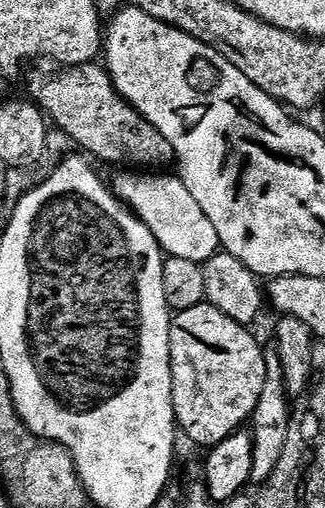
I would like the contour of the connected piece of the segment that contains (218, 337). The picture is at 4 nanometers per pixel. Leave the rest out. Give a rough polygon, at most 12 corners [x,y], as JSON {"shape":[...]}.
{"shape":[[206,303],[171,318],[175,424],[210,447],[265,387],[252,330]]}

